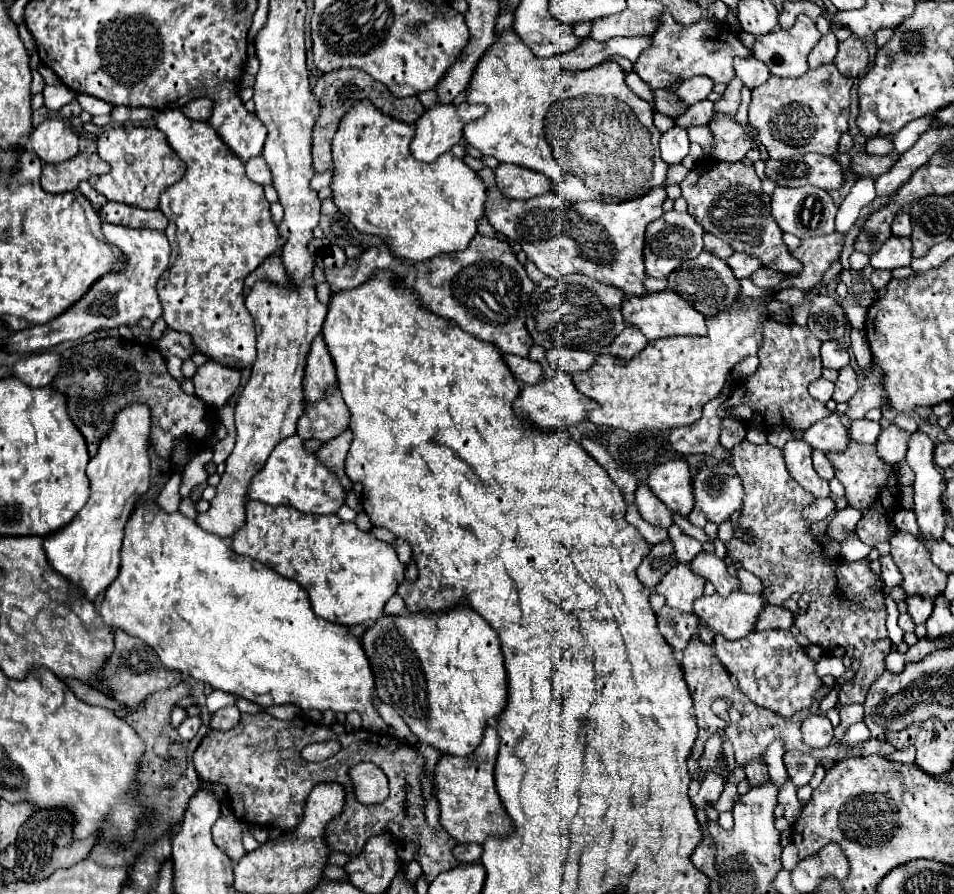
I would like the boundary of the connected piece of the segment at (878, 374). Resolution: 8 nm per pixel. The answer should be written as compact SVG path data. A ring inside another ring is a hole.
M870 361L870 365L866 365L862 369L862 381L860 381L858 391L850 399L848 417L862 419L866 415L866 411L870 411L870 409L880 409L880 411L892 409L890 403L886 401L886 391L884 391L884 383L882 383L882 369L874 361Z

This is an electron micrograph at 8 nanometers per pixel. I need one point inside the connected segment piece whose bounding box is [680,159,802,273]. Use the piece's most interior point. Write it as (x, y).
(727, 199)

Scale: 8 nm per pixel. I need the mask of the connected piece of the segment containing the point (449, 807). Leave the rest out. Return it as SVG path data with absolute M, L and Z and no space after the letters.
M488 727L480 747L470 757L444 755L436 765L436 789L440 803L440 823L458 843L482 845L488 837L504 837L514 831L514 823L500 803L494 783L494 763L498 753L498 733Z

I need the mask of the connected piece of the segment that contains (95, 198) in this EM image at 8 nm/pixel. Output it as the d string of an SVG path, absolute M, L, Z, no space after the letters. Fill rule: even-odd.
M82 181L80 183L80 187L78 187L80 191L82 191L82 195L96 207L96 209L100 209L104 203L106 203L106 197L104 195L100 195L98 191L94 191L90 185L88 185L88 181Z

